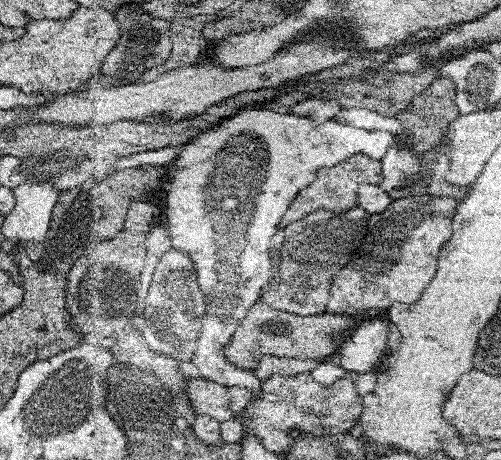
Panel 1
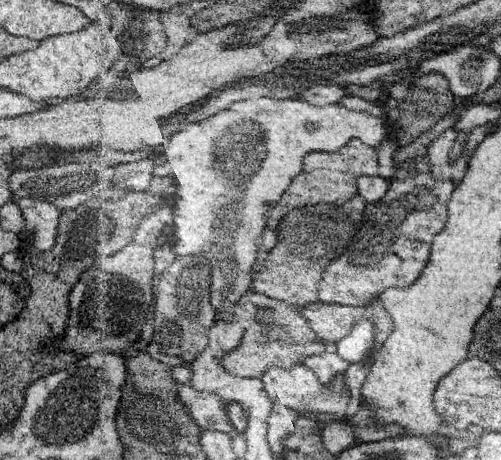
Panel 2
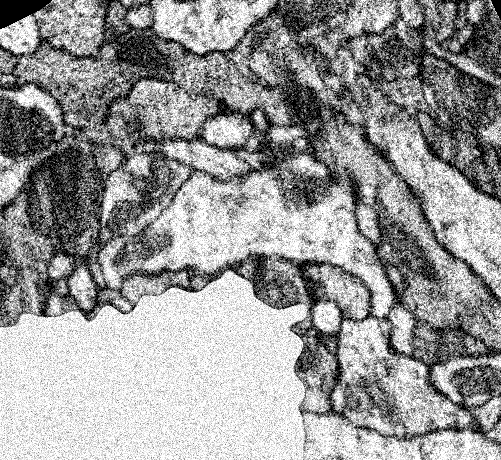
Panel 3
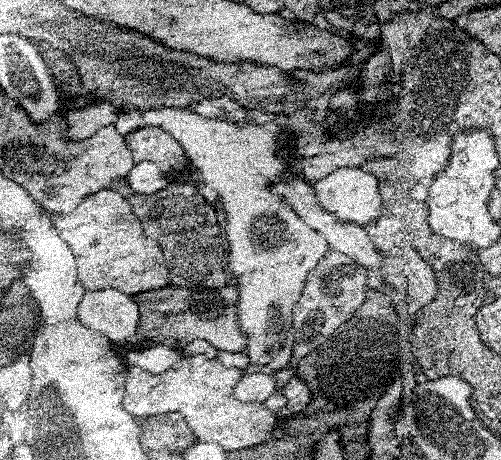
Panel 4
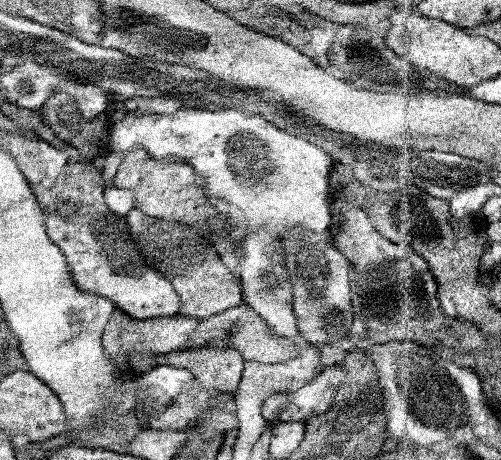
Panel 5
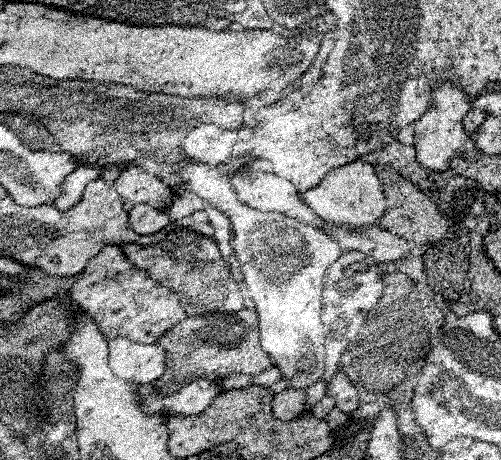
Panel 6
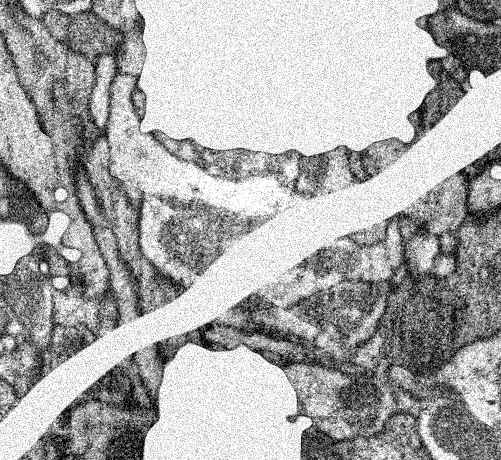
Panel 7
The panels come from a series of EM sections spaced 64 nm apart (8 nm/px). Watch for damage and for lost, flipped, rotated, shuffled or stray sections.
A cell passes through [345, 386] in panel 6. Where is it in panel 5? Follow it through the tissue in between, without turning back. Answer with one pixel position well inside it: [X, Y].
[285, 437]

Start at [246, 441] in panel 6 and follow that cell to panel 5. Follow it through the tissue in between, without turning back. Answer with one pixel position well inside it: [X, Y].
[194, 401]

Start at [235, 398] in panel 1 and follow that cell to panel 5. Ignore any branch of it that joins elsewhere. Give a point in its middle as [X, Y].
[275, 405]

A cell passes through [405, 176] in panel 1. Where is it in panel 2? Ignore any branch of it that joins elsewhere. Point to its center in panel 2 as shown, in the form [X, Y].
[388, 148]

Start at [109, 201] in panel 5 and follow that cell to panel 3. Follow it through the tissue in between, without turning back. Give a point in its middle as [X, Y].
[326, 317]

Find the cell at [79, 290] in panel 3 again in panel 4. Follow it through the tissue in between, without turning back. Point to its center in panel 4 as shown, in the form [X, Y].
[258, 388]

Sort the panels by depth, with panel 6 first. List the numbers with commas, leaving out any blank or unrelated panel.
6, 4, 3, 7, 1, 2, 5

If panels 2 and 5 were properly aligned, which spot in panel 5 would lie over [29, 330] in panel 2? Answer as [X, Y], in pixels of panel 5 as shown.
[477, 318]

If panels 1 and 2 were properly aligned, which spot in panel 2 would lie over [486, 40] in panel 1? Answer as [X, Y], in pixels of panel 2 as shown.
[480, 28]

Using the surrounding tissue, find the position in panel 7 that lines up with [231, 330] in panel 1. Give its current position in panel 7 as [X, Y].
[349, 251]

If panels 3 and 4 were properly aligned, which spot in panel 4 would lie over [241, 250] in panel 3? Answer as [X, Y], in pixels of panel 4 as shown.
[234, 228]

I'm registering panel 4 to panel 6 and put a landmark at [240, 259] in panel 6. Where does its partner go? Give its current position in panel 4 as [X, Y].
[232, 237]

